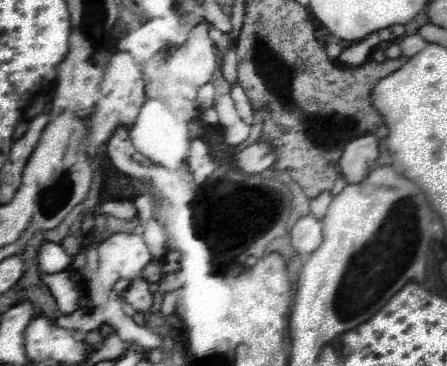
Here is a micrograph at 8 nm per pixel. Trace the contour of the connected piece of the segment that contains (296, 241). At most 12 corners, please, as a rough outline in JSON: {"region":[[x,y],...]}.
{"region":[[303,216],[291,230],[297,254],[311,254],[323,240],[321,220]]}

